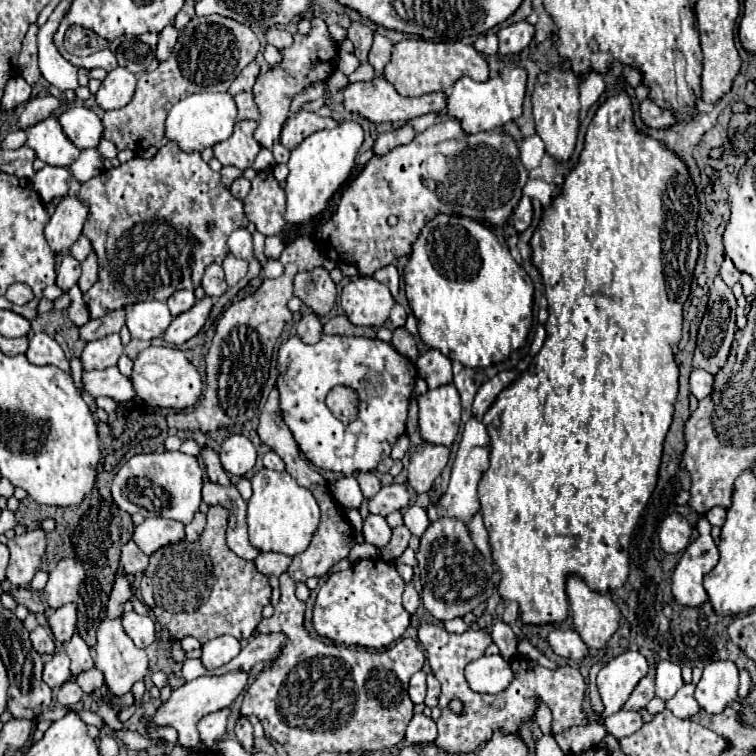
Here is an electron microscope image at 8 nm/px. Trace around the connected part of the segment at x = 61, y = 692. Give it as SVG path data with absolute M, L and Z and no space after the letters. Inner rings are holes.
M70 679L68 683L64 683L64 685L58 689L56 699L58 699L58 703L62 703L64 707L74 707L74 705L82 699L82 689L76 685L74 679Z

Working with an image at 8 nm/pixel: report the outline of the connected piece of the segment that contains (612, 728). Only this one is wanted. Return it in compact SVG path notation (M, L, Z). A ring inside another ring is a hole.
M622 709L622 711L604 719L604 729L610 735L616 735L616 739L622 739L626 735L636 733L640 729L640 723L642 723L642 717L636 711L624 711Z

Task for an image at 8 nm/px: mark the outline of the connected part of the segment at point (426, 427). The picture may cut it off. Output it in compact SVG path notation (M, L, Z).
M454 383L432 389L418 397L419 432L434 445L452 445L460 429L460 395Z

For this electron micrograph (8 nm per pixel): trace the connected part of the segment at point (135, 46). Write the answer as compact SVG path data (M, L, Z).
M144 33L140 37L118 37L110 43L112 53L118 59L118 65L138 75L154 61L156 53L156 33Z

